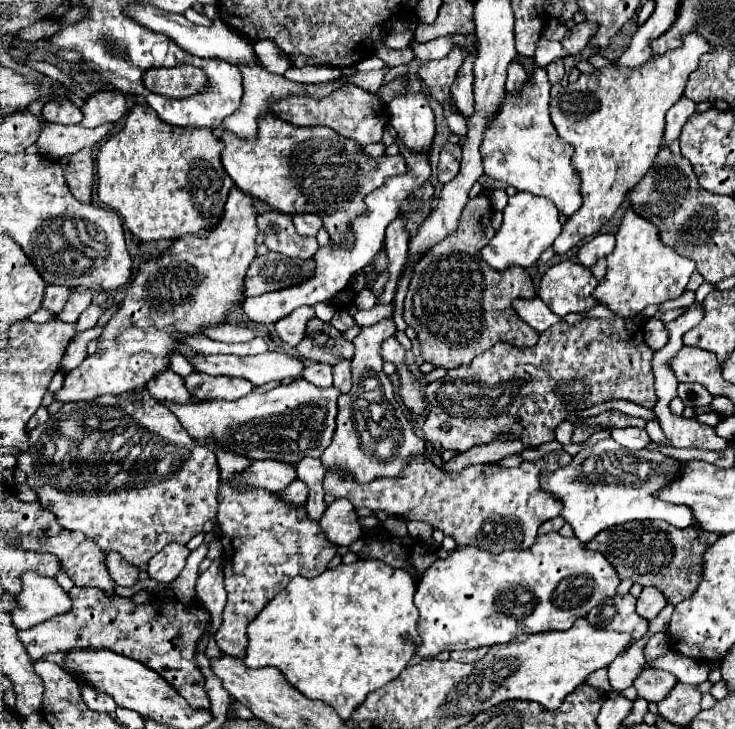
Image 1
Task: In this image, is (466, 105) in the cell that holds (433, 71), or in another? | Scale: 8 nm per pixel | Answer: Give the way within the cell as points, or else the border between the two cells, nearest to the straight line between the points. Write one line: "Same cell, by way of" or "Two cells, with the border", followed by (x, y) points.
Two cells, with the border (450, 100), (451, 85), (455, 82), (457, 73), (459, 73), (459, 69), (462, 67), (462, 62), (465, 62), (468, 55), (462, 47)

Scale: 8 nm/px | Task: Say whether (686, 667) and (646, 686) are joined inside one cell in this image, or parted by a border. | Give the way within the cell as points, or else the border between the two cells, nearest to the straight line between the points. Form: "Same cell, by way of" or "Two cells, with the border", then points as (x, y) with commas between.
Two cells, with the border (647, 665), (651, 666), (652, 668), (659, 668), (668, 671), (669, 673), (675, 675), (675, 677), (677, 677), (678, 680)

